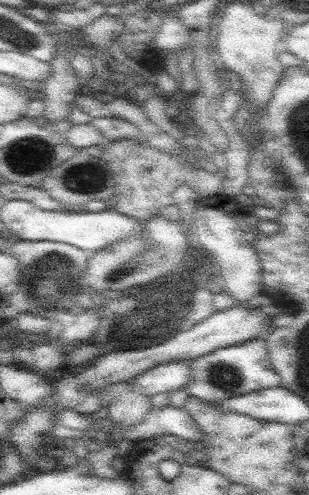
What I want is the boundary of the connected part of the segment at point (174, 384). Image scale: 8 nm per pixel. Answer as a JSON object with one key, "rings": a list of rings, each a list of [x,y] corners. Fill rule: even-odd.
{"rings":[[[179,361],[162,364],[134,377],[134,390],[152,397],[164,391],[181,389],[192,377],[192,362]]]}

